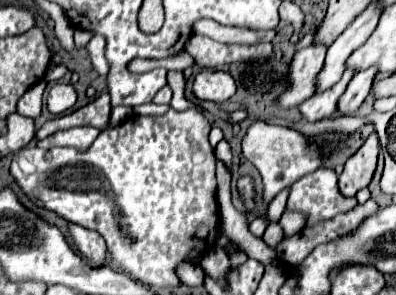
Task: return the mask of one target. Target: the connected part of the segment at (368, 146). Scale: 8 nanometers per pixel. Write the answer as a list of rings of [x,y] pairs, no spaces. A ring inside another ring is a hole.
[[[372,134],[364,142],[364,146],[344,164],[344,172],[338,178],[340,194],[356,196],[358,190],[366,188],[376,170],[376,158],[378,158],[378,138],[376,134]]]

